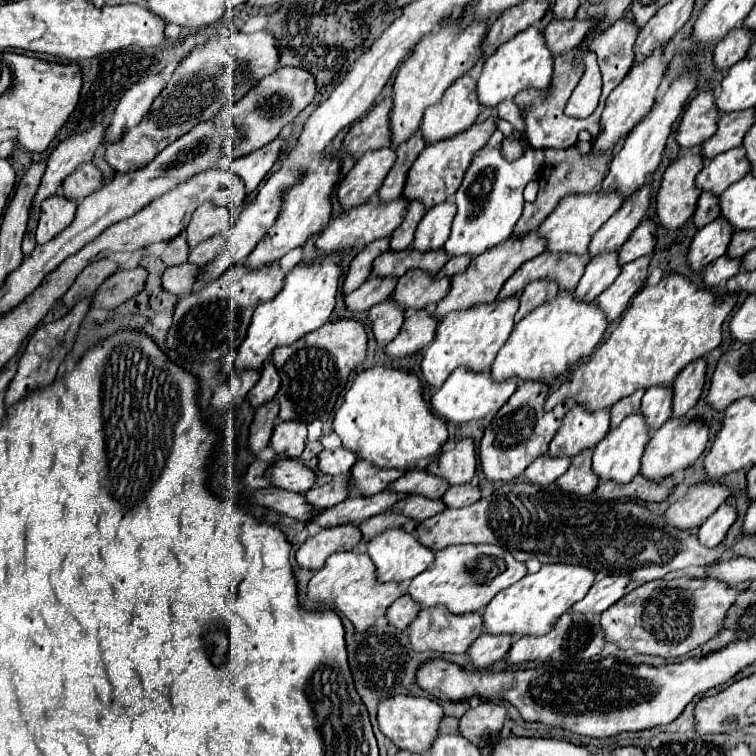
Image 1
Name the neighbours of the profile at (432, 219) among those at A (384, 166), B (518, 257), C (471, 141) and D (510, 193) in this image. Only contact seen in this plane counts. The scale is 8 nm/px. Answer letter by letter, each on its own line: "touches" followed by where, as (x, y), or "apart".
A: apart
B: apart
C: touches (439, 203)
D: touches (451, 223)

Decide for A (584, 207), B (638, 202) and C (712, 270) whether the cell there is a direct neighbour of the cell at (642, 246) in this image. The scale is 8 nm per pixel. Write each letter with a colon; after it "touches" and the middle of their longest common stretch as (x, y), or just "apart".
A: apart
B: touches (631, 233)
C: apart

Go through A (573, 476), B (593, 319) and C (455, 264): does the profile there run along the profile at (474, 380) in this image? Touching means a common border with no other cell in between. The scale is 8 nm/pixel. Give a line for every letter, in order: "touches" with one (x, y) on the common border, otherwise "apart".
A: apart
B: touches (502, 380)
C: apart

